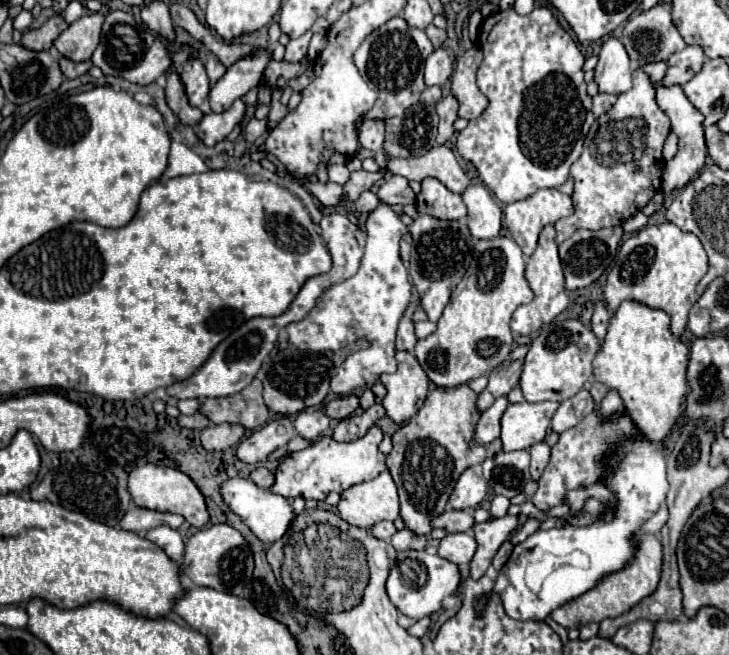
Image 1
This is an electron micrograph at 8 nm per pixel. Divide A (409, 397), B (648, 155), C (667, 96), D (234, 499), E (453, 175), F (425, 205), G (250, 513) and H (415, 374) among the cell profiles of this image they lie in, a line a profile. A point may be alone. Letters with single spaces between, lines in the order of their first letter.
A H
B
C
D G
E
F

